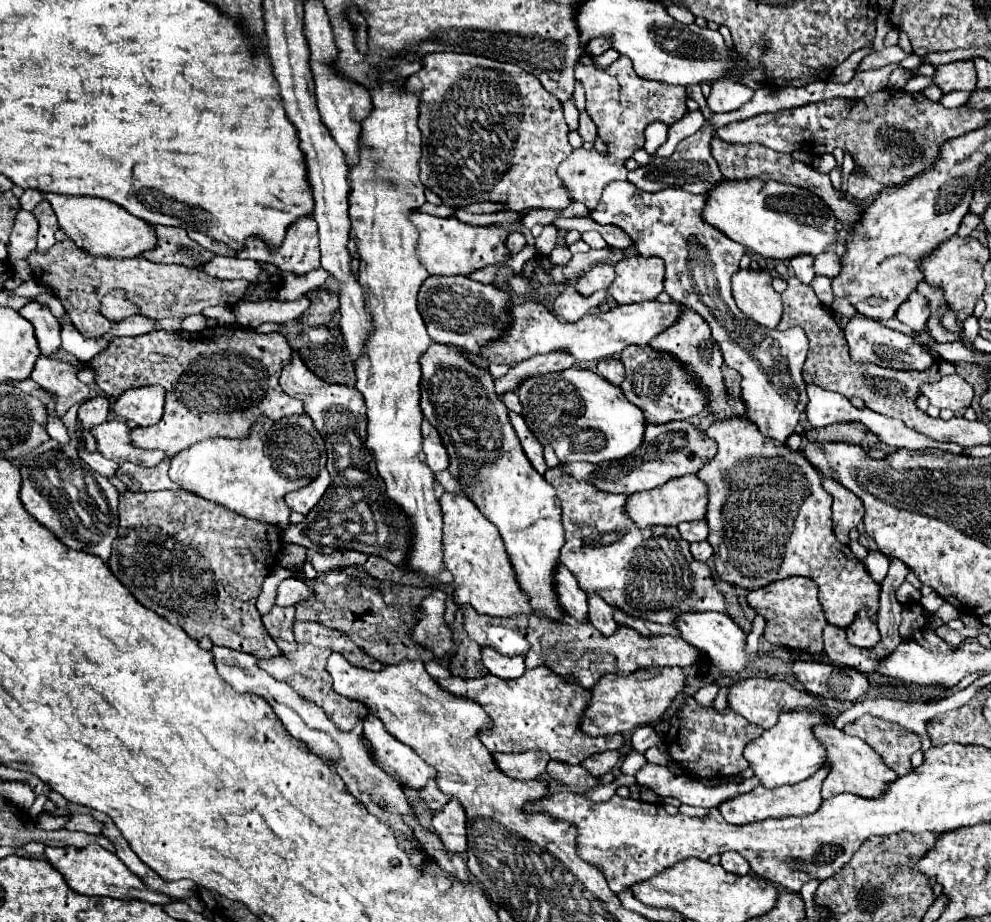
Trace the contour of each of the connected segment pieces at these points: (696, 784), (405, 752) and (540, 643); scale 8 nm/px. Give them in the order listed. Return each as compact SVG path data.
M647 763L639 769L639 773L635 775L637 783L643 787L653 789L659 797L675 797L685 805L699 805L699 807L719 807L721 803L749 793L751 789L755 789L757 777L745 779L743 783L721 783L717 787L707 787L705 783L679 775L673 777L669 773L667 767L655 765L655 763Z
M367 715L363 727L365 737L373 747L375 765L381 767L391 779L403 779L411 789L421 789L429 779L433 779L433 767L429 767L411 747L387 733L379 717Z
M529 615L527 641L533 645L527 653L527 661L531 661L535 655L537 661L531 663L545 665L553 673L571 679L585 689L593 687L593 683L597 683L597 679L605 671L613 671L617 675L629 675L641 667L673 667L673 665L687 667L691 663L705 661L705 655L701 655L701 651L697 651L693 645L685 643L679 637L671 635L641 637L637 635L637 631L621 625L621 631L617 631L617 635L605 639L603 635L597 635L597 631L593 631L591 623L577 623L575 619L569 619L569 615L561 623Z

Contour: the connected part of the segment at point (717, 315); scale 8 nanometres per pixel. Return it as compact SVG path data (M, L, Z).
M613 181L605 187L601 203L589 217L599 225L623 229L641 255L657 255L665 261L665 291L673 301L691 307L709 323L725 365L741 373L741 399L747 405L747 417L759 427L761 435L787 443L805 411L805 381L801 377L801 367L807 357L809 339L801 327L775 331L747 321L741 315L731 297L729 279L739 269L745 247L705 223L705 205L705 195L683 189L667 187L659 193L645 193L629 181Z

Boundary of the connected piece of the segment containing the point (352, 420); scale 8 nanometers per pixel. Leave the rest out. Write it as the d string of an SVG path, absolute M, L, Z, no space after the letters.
M293 353L293 363L283 367L281 389L287 395L303 401L305 413L313 419L317 431L325 439L327 455L335 453L335 459L329 457L327 463L327 471L331 473L329 491L299 525L291 523L283 531L283 539L319 553L331 553L335 549L367 551L401 567L409 551L409 521L401 509L387 499L385 485L375 469L371 451L365 445L367 415L363 395L355 387L331 385L317 379L297 353Z

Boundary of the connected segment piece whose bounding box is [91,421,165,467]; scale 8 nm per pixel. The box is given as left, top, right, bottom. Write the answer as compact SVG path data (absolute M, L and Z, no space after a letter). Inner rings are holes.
M109 421L109 423L97 425L97 427L93 427L91 433L97 441L99 453L107 459L117 461L117 463L133 461L133 463L141 463L145 467L153 467L165 459L161 455L161 451L135 449L131 445L129 427L125 425L125 421Z

